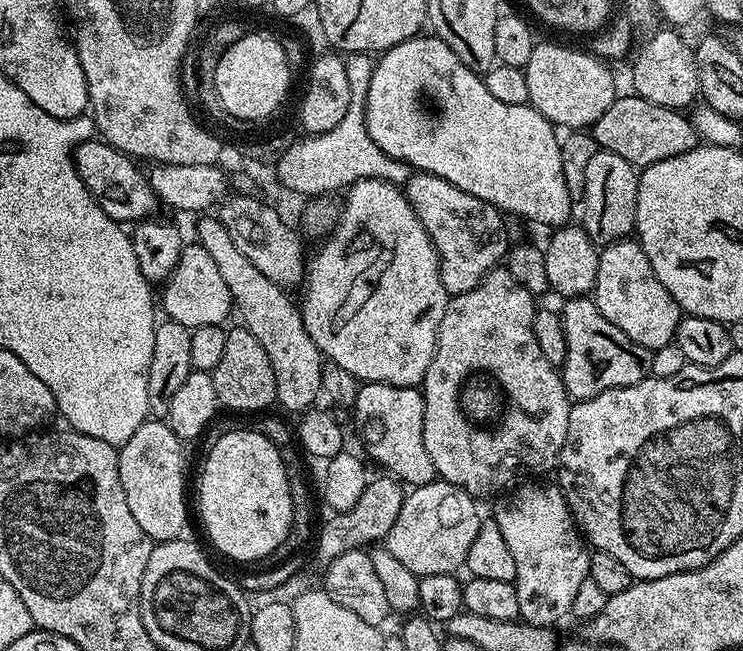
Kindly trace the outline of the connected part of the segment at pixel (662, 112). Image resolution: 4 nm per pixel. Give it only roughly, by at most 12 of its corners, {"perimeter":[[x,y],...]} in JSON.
{"perimeter":[[617,95],[590,129],[643,170],[697,147],[683,111]]}

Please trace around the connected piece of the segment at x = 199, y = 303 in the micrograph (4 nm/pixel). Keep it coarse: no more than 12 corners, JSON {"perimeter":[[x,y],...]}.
{"perimeter":[[185,243],[164,281],[163,315],[223,325],[232,295],[214,258]]}

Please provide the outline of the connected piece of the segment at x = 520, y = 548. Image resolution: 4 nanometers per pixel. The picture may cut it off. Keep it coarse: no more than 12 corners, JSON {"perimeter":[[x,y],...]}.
{"perimeter":[[559,485],[521,486],[494,519],[519,619],[571,613],[591,553]]}

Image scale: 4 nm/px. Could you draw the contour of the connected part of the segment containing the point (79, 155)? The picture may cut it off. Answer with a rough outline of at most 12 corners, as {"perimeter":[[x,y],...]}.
{"perimeter":[[103,139],[74,153],[78,178],[112,220],[158,207],[137,161]]}

